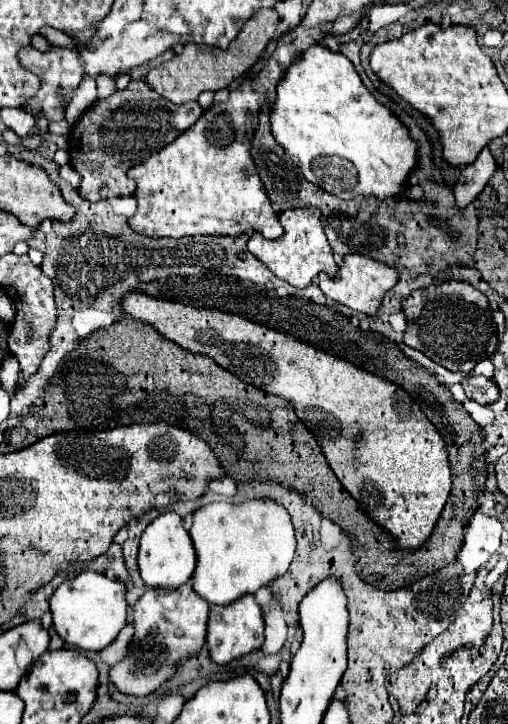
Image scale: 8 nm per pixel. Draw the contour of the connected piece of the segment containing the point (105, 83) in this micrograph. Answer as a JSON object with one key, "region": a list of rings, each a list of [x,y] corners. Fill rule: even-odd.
{"region":[[[99,74],[95,80],[99,82],[99,98],[109,98],[111,92],[117,90],[115,80],[111,76],[107,76],[107,74]]]}

